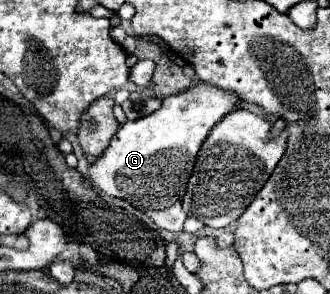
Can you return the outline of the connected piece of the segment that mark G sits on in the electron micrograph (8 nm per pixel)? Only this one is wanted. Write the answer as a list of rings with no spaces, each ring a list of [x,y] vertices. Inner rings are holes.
[[[198,83],[180,95],[166,97],[160,109],[136,121],[126,121],[118,129],[104,153],[90,163],[90,181],[98,185],[102,193],[126,199],[144,211],[160,229],[182,231],[186,217],[182,197],[200,145],[212,125],[238,105],[240,99],[236,95],[210,83]]]

